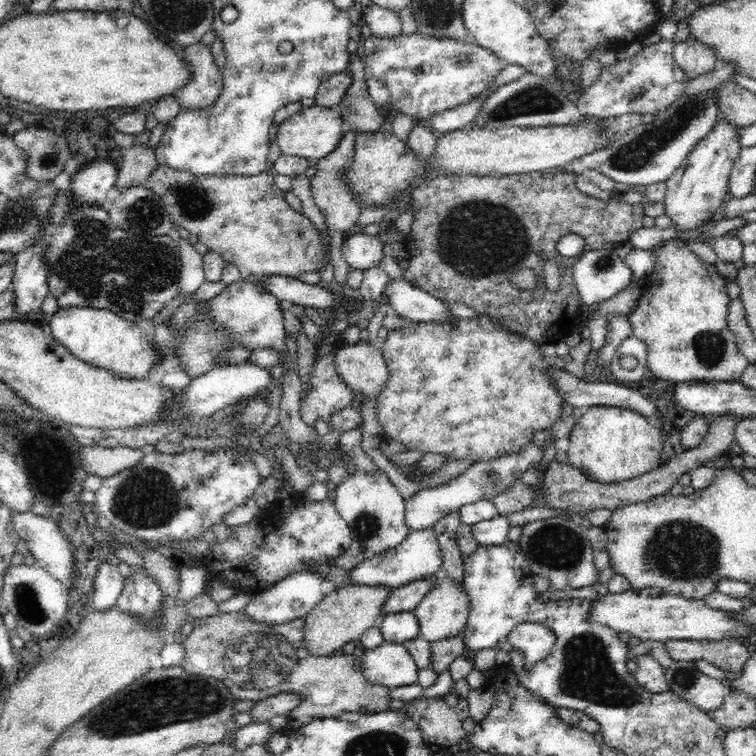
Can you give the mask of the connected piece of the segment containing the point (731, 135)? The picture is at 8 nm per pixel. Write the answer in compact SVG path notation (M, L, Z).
M721 116L719 124L710 132L704 140L696 144L694 150L678 170L666 180L666 192L662 202L665 206L665 213L670 215L676 222L676 230L692 230L700 224L710 220L712 214L718 210L722 196L725 196L729 188L729 176L732 172L734 162L740 154L740 126L731 126L725 116Z

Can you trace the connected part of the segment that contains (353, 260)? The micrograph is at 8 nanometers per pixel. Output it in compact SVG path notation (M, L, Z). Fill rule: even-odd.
M356 229L353 234L346 236L341 246L349 270L368 270L379 265L382 258L384 244L378 236L362 233L362 229Z

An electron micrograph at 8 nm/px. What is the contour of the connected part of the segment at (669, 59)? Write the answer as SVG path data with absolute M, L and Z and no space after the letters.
M661 39L658 44L631 50L628 54L619 55L616 64L602 66L600 78L595 84L587 83L585 91L579 94L577 108L579 112L607 122L624 114L658 115L670 107L686 90L686 84L691 80L676 65L673 56L675 42L671 39Z

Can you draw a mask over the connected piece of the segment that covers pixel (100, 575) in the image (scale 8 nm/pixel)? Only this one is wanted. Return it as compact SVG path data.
M107 562L100 563L92 590L92 603L94 610L110 610L117 606L118 598L124 590L125 579L119 570Z

